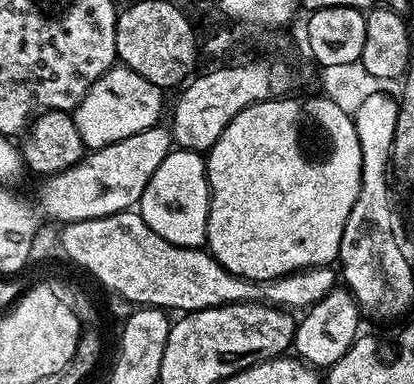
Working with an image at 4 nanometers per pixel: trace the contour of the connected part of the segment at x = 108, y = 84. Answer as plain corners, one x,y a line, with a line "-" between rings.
122,65
110,67
107,74
92,85
89,93
85,93
73,112
84,148
125,141
125,137
133,137
133,133
141,133
141,129
156,126
163,111
163,95
161,88
153,85
153,81
145,81
141,73
133,73
133,69

